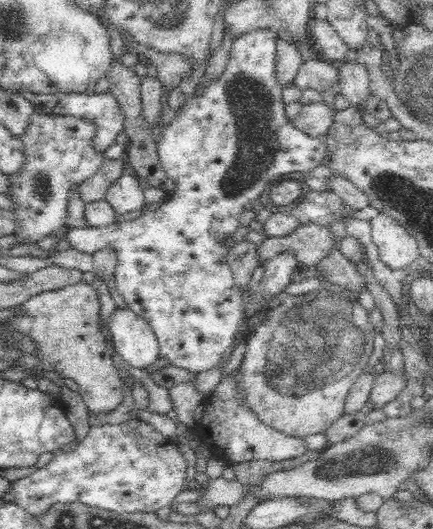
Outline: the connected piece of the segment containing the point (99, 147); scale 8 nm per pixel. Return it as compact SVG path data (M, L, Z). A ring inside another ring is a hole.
M110 91L58 95L58 103L52 114L76 116L92 122L96 126L93 149L99 153L103 153L111 145L117 143L117 134L124 130L123 113L117 99Z

